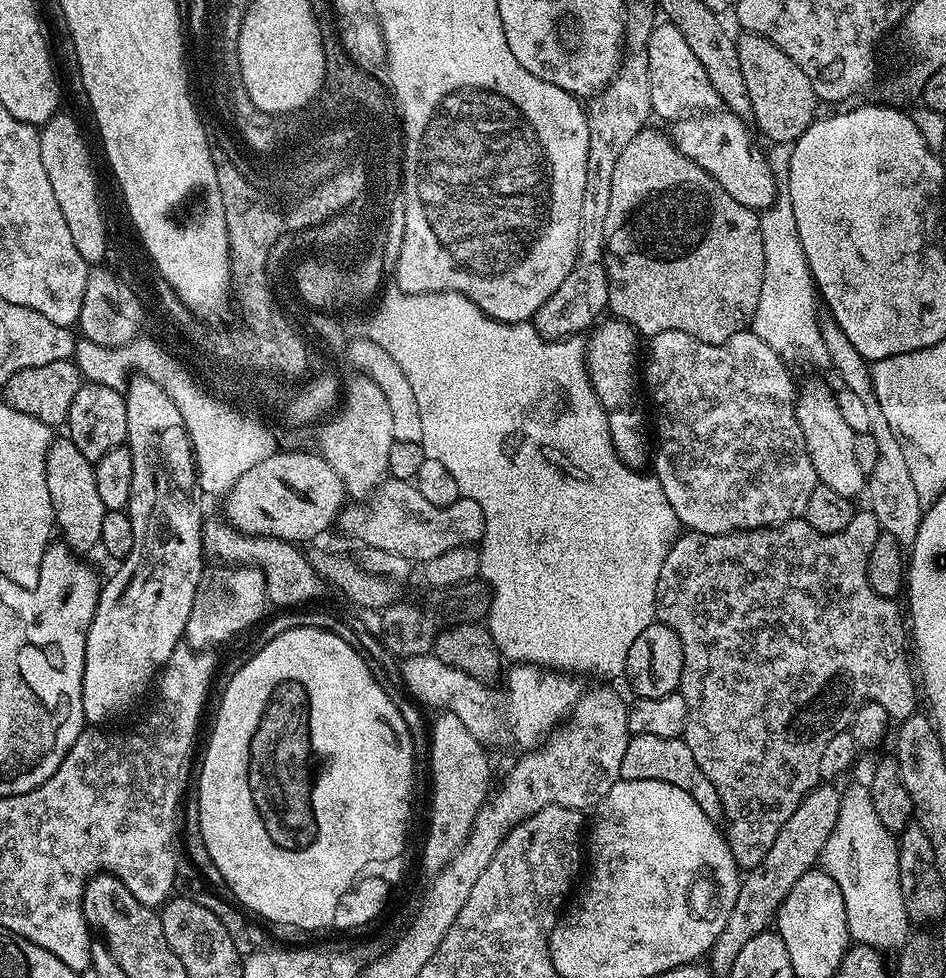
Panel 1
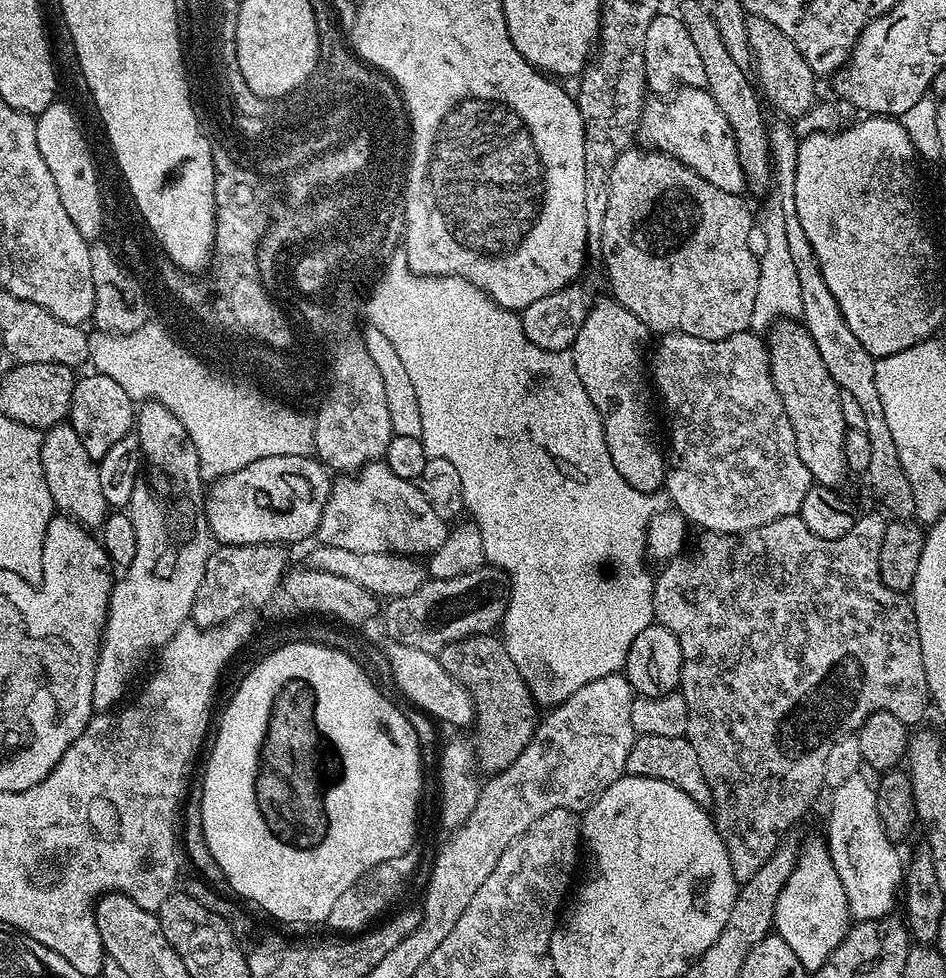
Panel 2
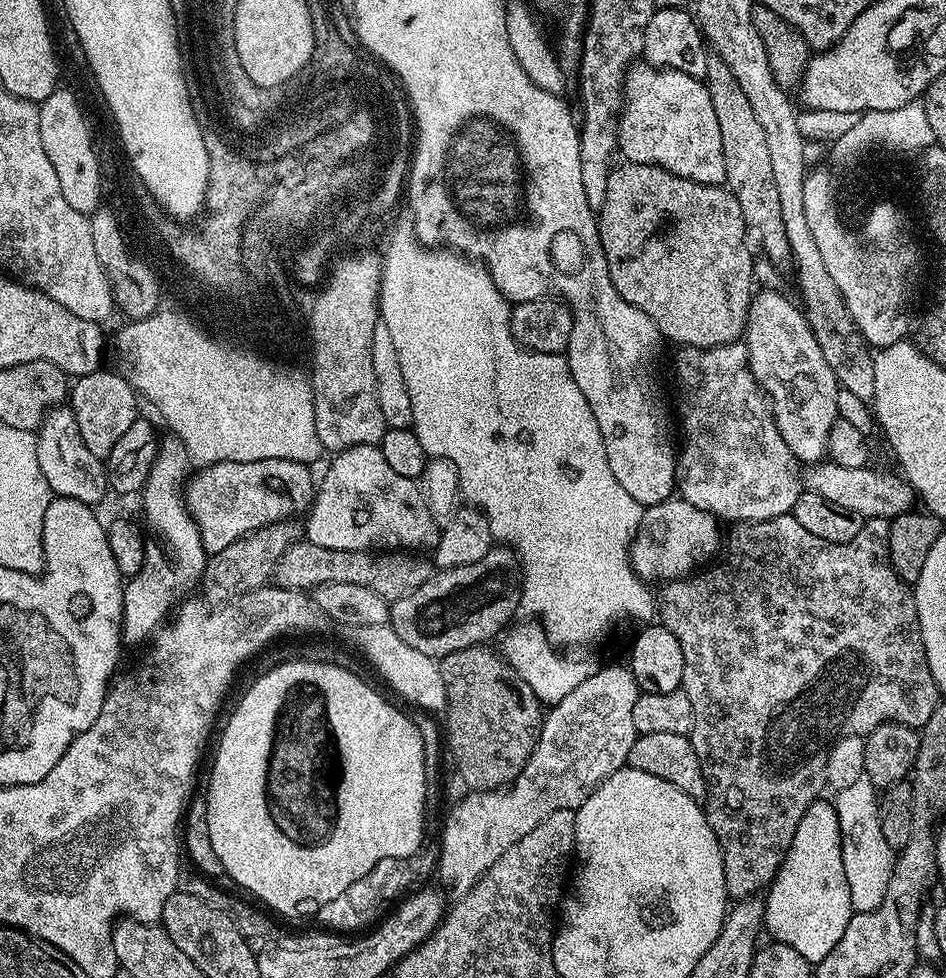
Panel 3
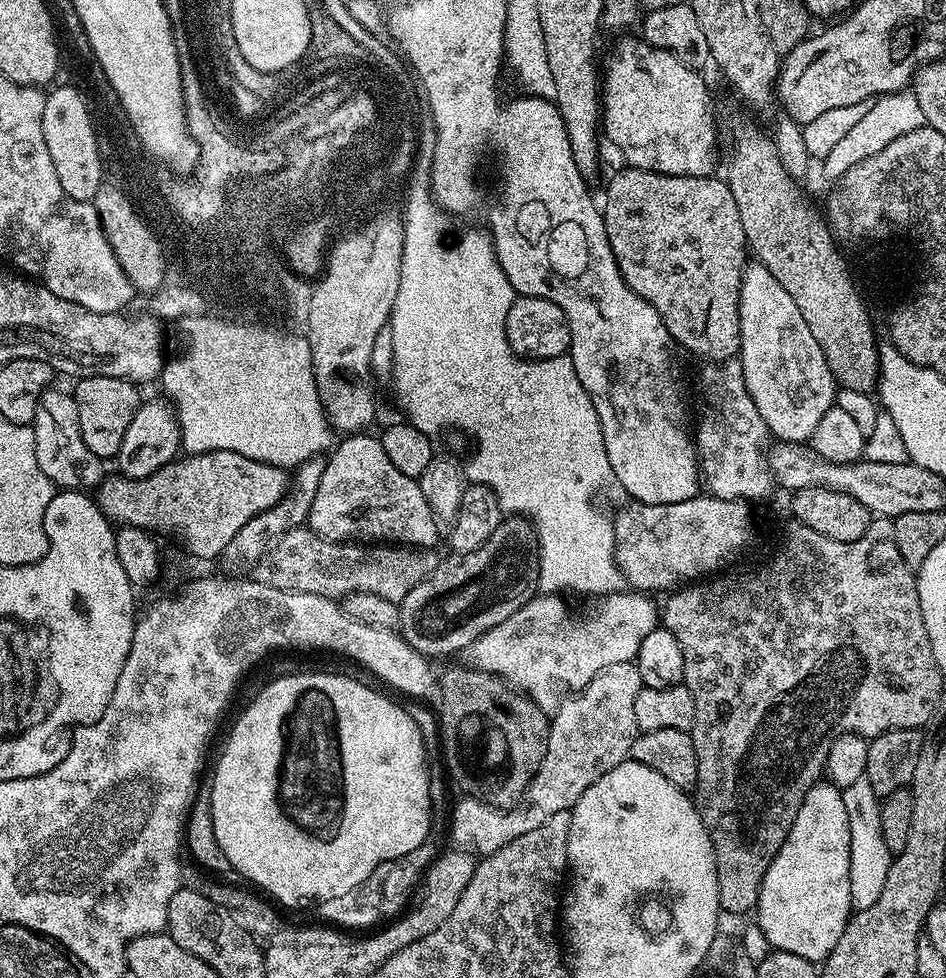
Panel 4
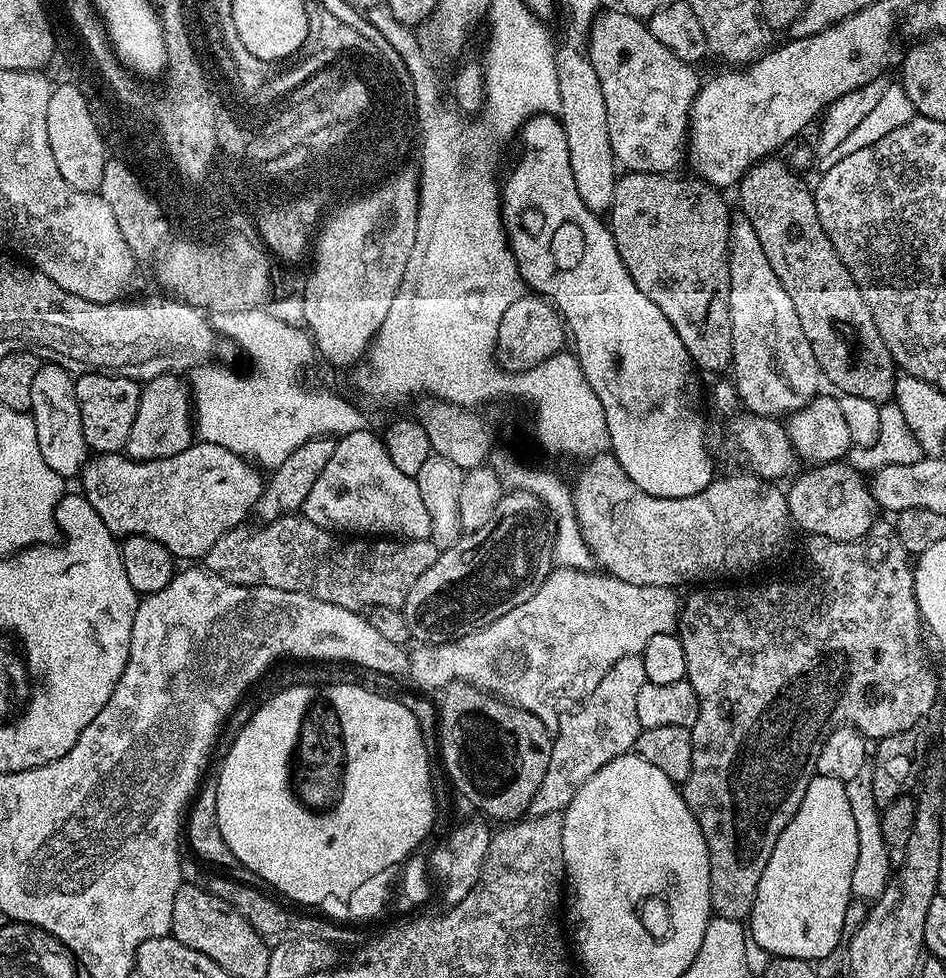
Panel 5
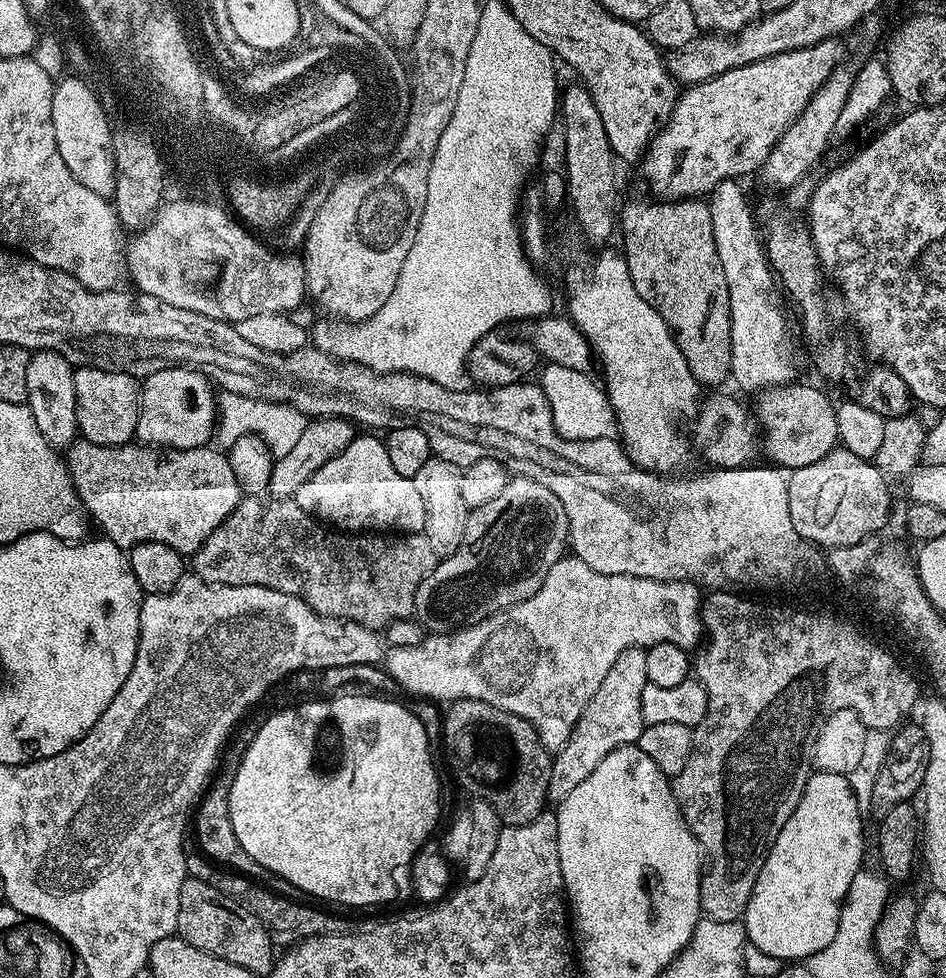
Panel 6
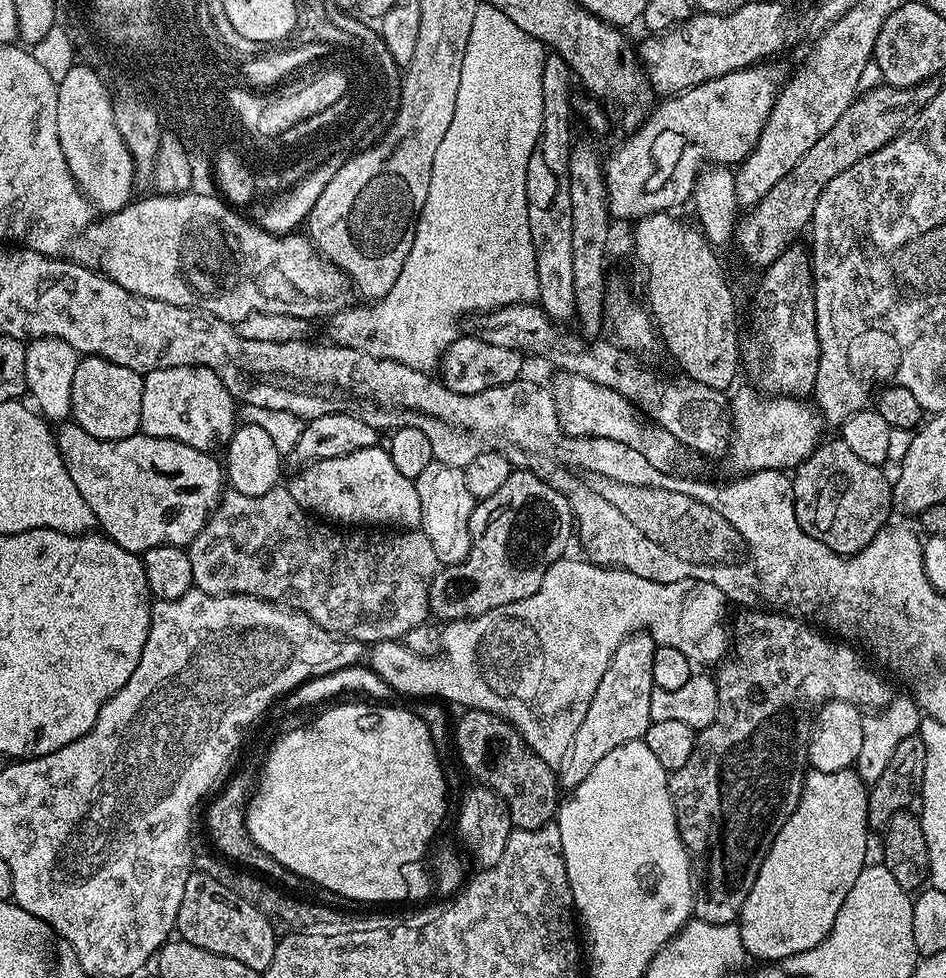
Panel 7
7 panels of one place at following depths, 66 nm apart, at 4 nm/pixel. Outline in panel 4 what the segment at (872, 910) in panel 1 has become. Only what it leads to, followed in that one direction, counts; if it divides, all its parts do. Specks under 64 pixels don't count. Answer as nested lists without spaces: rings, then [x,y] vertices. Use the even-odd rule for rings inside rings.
[[[866,779],[850,782],[850,786],[842,791],[846,818],[850,820],[850,898],[853,909],[859,910],[878,902],[878,894],[882,894],[882,886],[886,886],[886,873],[890,871],[894,854],[882,838],[881,797],[874,794],[870,782]]]

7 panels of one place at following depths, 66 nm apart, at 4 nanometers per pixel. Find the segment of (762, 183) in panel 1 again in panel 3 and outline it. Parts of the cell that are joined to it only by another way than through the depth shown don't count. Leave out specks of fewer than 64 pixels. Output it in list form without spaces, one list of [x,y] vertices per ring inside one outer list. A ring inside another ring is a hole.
[[[633,62],[628,68],[628,73],[624,75],[624,99],[622,101],[622,107],[620,110],[620,125],[618,126],[618,138],[616,139],[618,145],[619,155],[624,155],[623,159],[629,164],[653,164],[659,168],[665,168],[670,170],[670,174],[678,174],[682,178],[690,178],[694,182],[702,182],[703,184],[719,184],[723,185],[726,181],[726,162],[722,158],[722,130],[718,126],[718,118],[714,115],[714,106],[710,102],[710,94],[708,93],[708,87],[705,86],[703,79],[686,74],[682,70],[674,70],[673,68],[654,68],[647,62]]]

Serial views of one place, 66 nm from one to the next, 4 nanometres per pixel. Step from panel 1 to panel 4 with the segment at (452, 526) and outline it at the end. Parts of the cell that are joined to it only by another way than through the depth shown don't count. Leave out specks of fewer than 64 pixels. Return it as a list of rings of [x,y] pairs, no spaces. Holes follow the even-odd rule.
[[[348,434],[343,437],[344,440],[335,445],[331,449],[330,455],[324,461],[324,469],[322,470],[322,482],[318,482],[318,494],[314,494],[314,502],[310,506],[310,514],[308,515],[307,527],[317,532],[322,538],[333,542],[387,542],[389,545],[407,546],[409,548],[426,548],[435,549],[436,543],[441,543],[442,528],[436,523],[434,514],[430,510],[430,506],[426,502],[426,498],[422,494],[419,483],[413,477],[401,474],[398,469],[390,463],[390,458],[386,454],[386,450],[382,450],[382,442],[372,434]]]

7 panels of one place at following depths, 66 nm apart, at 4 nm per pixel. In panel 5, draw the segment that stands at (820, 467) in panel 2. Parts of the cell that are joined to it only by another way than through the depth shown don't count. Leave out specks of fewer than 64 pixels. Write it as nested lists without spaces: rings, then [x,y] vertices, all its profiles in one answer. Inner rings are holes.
[[[743,218],[732,221],[728,235],[728,269],[732,327],[730,372],[736,375],[735,395],[755,416],[787,417],[806,407],[821,391],[820,367],[814,358],[814,350],[810,350],[810,342],[806,342],[806,334],[802,334],[790,294],[782,290],[778,274],[774,274],[762,251],[762,242],[758,242],[754,228]]]

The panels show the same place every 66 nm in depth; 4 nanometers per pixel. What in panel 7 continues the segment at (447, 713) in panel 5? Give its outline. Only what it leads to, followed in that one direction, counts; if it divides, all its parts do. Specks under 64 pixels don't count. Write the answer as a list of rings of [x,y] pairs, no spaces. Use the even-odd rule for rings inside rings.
[[[467,709],[460,715],[462,716],[457,724],[455,721],[452,728],[452,742],[456,744],[461,764],[476,779],[473,781],[501,795],[515,829],[536,830],[551,823],[555,819],[560,805],[560,797],[558,798],[560,790],[555,769],[551,768],[548,763],[543,762],[542,758],[538,758],[536,752],[532,751],[521,737],[520,732],[497,713],[480,709]]]

